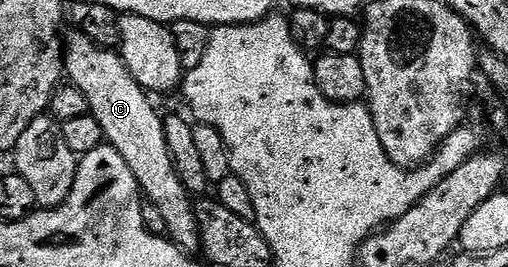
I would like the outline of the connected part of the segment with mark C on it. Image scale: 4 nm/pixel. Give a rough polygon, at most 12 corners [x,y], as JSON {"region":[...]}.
{"region":[[81,29],[64,74],[103,139],[132,168],[165,237],[197,251],[192,195],[178,179],[163,115],[121,53]]}

